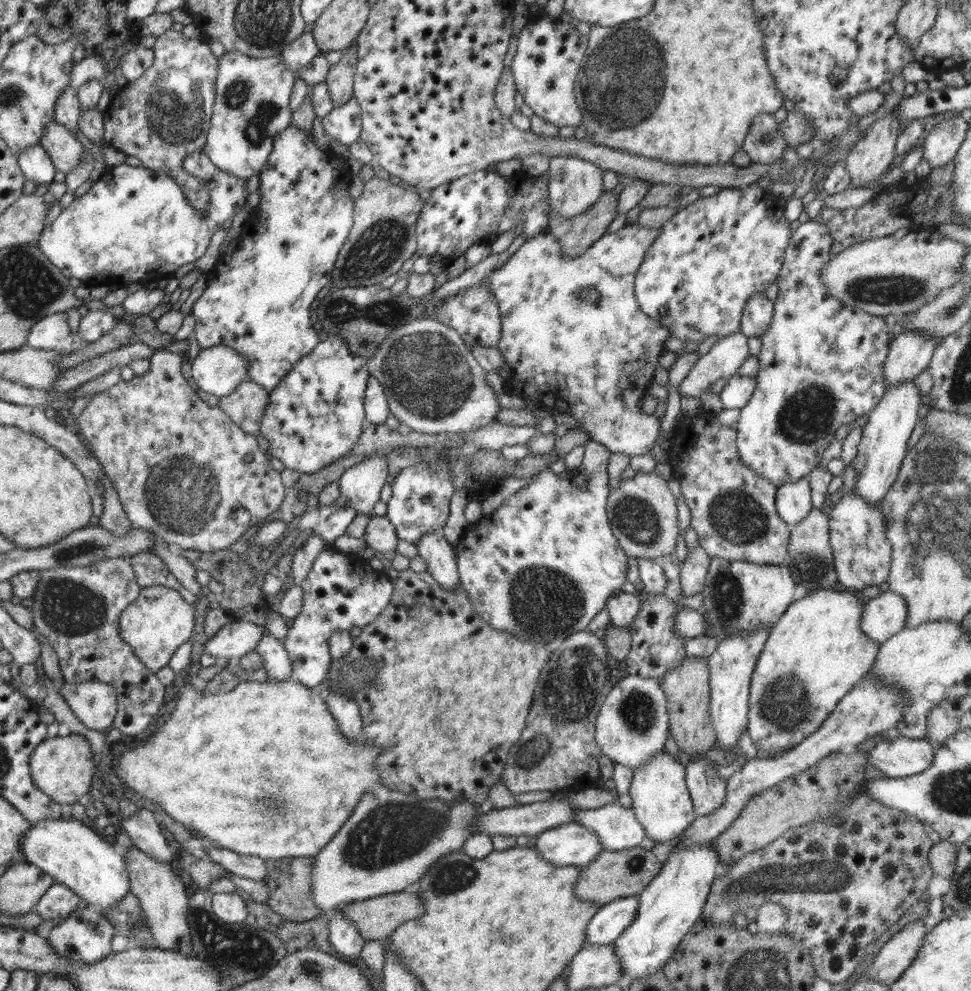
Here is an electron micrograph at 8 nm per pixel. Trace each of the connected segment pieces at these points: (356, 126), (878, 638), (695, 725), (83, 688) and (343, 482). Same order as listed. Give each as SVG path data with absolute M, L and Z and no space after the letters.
M356 98L342 106L333 107L328 116L322 118L322 126L330 140L344 146L351 146L361 133L361 108Z
M884 591L862 607L860 630L876 644L884 644L902 631L907 622L907 606L900 594Z
M687 656L683 658L681 665L667 670L663 677L658 679L668 701L669 730L680 749L692 759L704 756L717 739L709 711L711 699L709 680L706 658Z
M105 682L64 683L59 693L76 718L90 730L111 728L117 713L116 689Z
M378 455L365 458L345 470L337 481L341 495L348 499L348 506L356 513L373 517L388 472L387 460Z

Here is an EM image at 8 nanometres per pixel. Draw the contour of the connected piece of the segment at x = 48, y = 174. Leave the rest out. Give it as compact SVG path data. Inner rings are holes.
M40 143L22 150L17 158L17 164L25 178L33 180L38 185L51 184L57 171Z

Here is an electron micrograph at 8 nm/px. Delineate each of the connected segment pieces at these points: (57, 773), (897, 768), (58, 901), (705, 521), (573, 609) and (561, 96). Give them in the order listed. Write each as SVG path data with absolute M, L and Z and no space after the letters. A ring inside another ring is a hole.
M65 731L36 746L29 758L29 768L34 784L59 805L74 804L89 792L95 775L90 743L80 734Z
M901 736L890 740L884 737L868 752L868 762L889 778L903 778L928 769L934 753L934 746L927 739Z
M54 884L40 897L34 911L42 916L43 920L57 918L64 920L81 902L81 898L67 886Z
M681 411L675 421L670 441L672 446L666 457L672 467L672 479L680 481L681 495L686 499L692 516L690 528L694 530L699 546L704 547L707 556L710 559L722 558L760 566L784 565L789 558L787 550L790 530L789 525L779 518L776 511L777 486L741 461L736 446L737 430L723 425L714 414L702 412L690 416Z
M588 439L585 443L585 452L583 456L583 463L580 469L569 475L567 478L560 478L560 475L554 475L549 466L545 466L539 474L536 474L530 485L522 488L510 498L506 498L497 510L489 515L483 516L482 519L474 523L469 523L461 540L453 546L456 554L458 573L461 580L461 587L468 593L472 601L473 609L486 621L488 626L492 626L494 630L500 630L504 634L512 634L520 641L531 643L542 643L550 646L552 642L551 651L558 648L560 644L576 632L587 630L590 620L598 614L603 608L604 603L613 596L613 594L620 590L620 587L626 582L627 565L629 558L622 550L618 543L616 536L612 534L612 528L608 523L608 516L606 513L606 504L608 504L609 495L609 474L607 471L607 464L609 463L611 452L599 442Z
M548 15L536 21L529 21L526 28L520 32L518 50L510 69L515 80L515 88L537 117L558 125L559 128L577 127L582 124L582 111L574 97L574 86L586 50L585 36L559 19L550 22Z

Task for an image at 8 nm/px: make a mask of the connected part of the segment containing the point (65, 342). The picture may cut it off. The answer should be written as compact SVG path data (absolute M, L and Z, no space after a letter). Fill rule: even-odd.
M66 311L54 313L41 318L30 329L27 344L32 348L58 351L70 354L72 351L84 348L87 340L79 337L79 331L70 333Z

